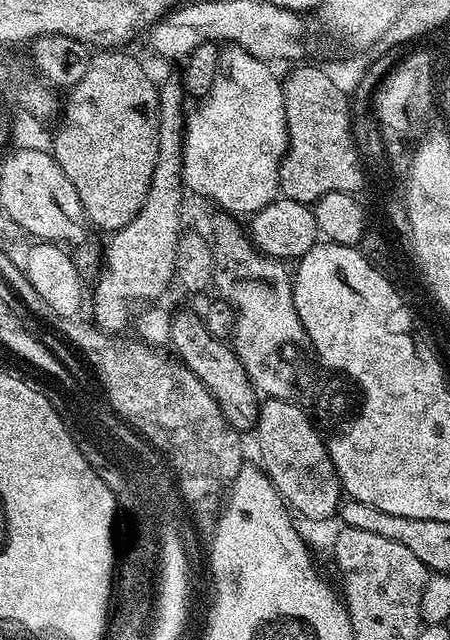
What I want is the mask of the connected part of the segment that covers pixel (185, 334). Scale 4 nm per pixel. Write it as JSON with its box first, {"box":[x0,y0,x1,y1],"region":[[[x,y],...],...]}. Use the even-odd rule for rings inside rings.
{"box":[169,308,259,433],"region":[[[185,308],[182,312],[174,311],[172,317],[169,343],[176,359],[186,364],[191,374],[195,374],[195,378],[199,378],[199,382],[207,386],[219,410],[236,432],[252,433],[257,425],[259,395],[249,380],[243,362],[226,341],[215,338],[215,335],[211,334],[208,323],[202,317],[200,320],[191,309]]]}

